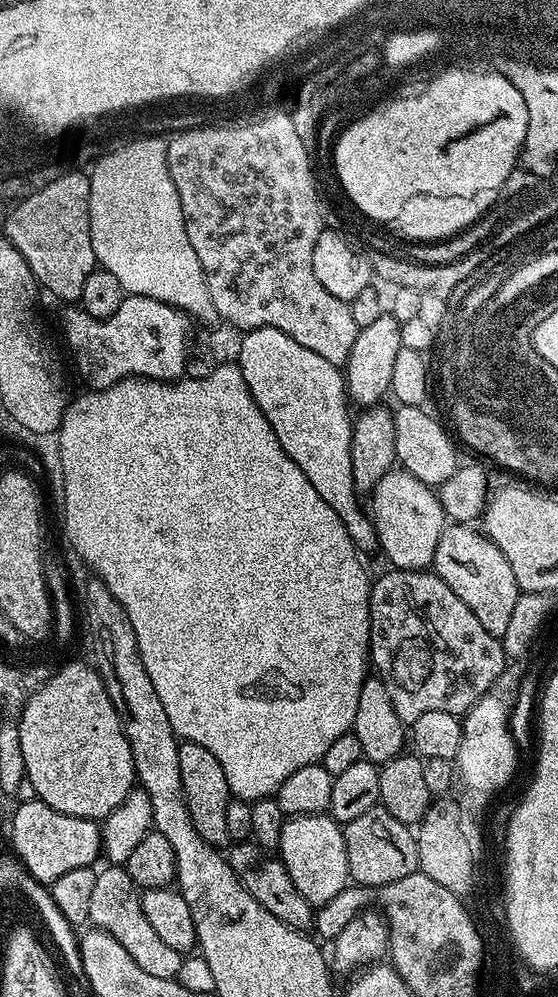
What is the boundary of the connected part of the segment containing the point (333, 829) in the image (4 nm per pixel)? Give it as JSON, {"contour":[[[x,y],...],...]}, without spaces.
{"contour":[[[331,815],[293,816],[285,819],[278,859],[286,866],[286,874],[290,874],[294,886],[298,886],[298,894],[302,894],[302,898],[314,906],[330,902],[330,898],[342,894],[342,890],[349,887],[344,829]]]}

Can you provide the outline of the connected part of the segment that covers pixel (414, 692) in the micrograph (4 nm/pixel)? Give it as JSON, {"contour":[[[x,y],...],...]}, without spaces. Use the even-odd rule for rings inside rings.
{"contour":[[[392,568],[387,571],[382,573],[377,580],[375,577],[370,584],[368,594],[368,651],[371,667],[374,669],[375,675],[379,676],[380,681],[386,686],[386,694],[390,694],[390,702],[394,702],[394,710],[398,710],[398,718],[405,722],[411,722],[422,714],[426,714],[426,710],[446,710],[446,714],[454,714],[455,716],[466,713],[490,690],[490,686],[494,685],[505,668],[506,657],[501,637],[490,634],[490,630],[485,630],[482,627],[482,622],[478,622],[478,618],[474,618],[470,606],[466,606],[466,602],[462,602],[462,598],[458,598],[458,594],[454,594],[454,590],[450,590],[450,586],[446,586],[446,582],[442,582],[442,578],[437,576],[435,571],[415,572],[401,568]]]}

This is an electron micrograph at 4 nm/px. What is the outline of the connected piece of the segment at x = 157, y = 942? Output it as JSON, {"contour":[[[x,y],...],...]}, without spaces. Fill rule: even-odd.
{"contour":[[[108,864],[97,871],[94,878],[94,891],[90,894],[90,924],[93,928],[100,928],[110,938],[116,939],[119,944],[154,978],[166,978],[175,980],[178,974],[178,966],[182,966],[184,956],[178,950],[174,950],[166,942],[162,942],[154,929],[150,927],[150,921],[146,914],[142,914],[142,902],[138,886],[130,878],[127,867],[118,864]]]}

